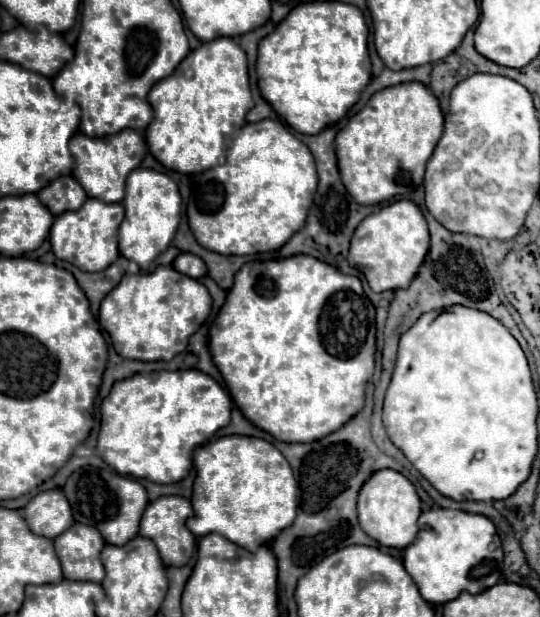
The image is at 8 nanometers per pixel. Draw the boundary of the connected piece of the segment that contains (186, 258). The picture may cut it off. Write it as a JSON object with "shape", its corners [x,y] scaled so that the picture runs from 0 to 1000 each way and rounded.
{"shape":[[[333,410],[322,426],[319,426],[322,436],[330,436],[333,442],[344,442],[348,449],[359,449],[359,452],[370,452],[381,446],[381,429],[370,417],[356,413],[356,410]]]}

